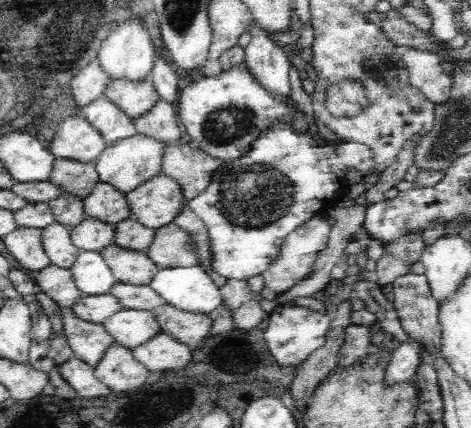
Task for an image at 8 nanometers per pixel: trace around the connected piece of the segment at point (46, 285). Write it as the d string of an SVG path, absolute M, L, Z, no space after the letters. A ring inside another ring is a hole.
M52 264L39 270L35 281L40 290L48 294L62 308L71 307L83 296L69 268L58 268Z

